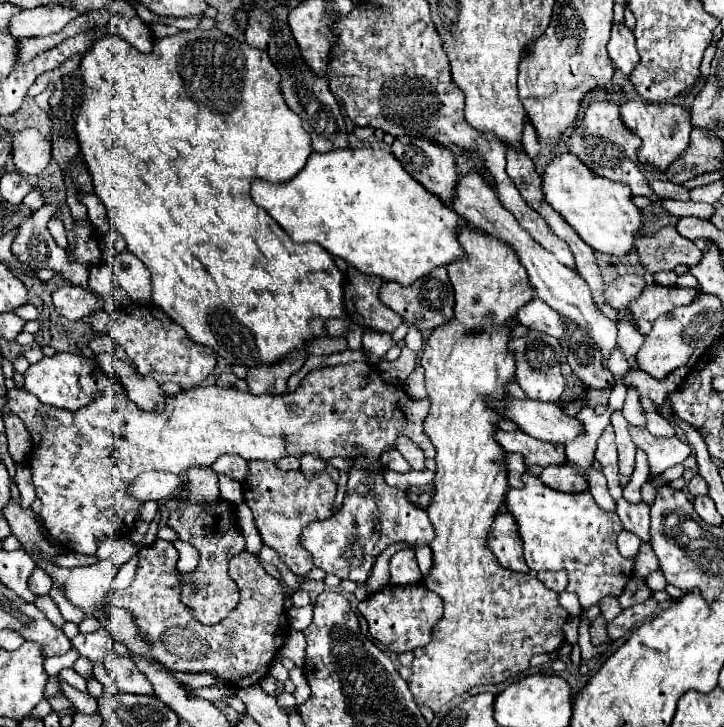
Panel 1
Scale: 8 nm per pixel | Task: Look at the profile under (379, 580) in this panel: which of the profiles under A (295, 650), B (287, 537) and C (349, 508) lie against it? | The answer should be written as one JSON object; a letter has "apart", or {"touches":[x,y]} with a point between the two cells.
{"A":"apart","B":"apart","C":{"touches":[382,552]}}

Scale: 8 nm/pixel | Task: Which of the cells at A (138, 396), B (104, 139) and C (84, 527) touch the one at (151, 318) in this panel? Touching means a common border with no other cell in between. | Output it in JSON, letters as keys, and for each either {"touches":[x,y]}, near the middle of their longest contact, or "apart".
{"A":{"touches":[148,375]},"B":{"touches":[185,329]},"C":{"touches":[193,387]}}

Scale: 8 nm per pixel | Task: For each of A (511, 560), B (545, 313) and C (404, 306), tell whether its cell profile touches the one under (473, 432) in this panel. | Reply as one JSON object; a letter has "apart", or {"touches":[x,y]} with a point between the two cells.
{"A":{"touches":[495,555]},"B":{"touches":[520,308]},"C":{"touches":[454,301]}}

